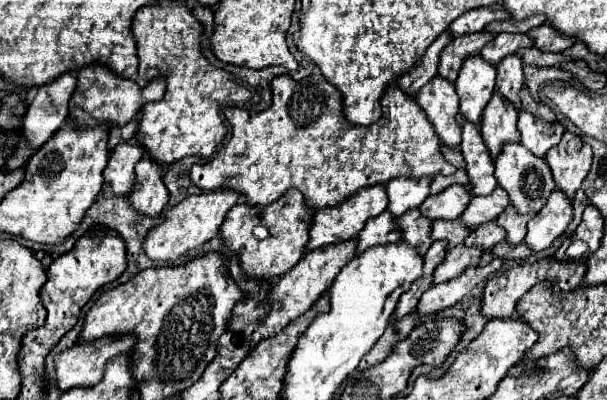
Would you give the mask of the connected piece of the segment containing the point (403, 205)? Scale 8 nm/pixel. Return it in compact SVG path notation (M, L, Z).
M399 176L397 180L389 180L387 194L389 194L389 206L387 210L393 216L405 214L407 210L413 210L423 204L423 200L429 196L429 184L431 178L425 176L421 180L409 180L407 176Z

